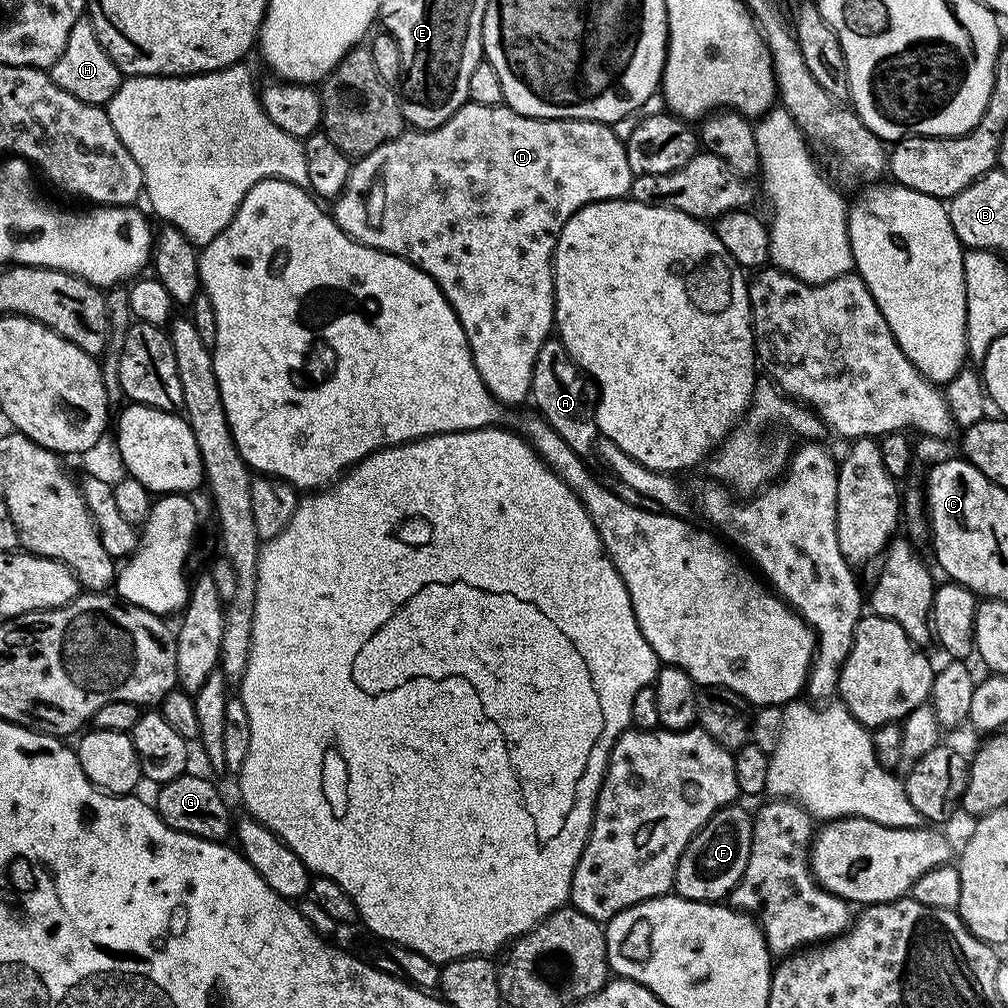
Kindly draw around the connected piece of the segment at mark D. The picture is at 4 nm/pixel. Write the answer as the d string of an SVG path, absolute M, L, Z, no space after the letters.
M466 103L445 122L437 128L427 130L408 130L405 131L397 140L386 142L382 146L378 146L378 150L374 150L370 154L359 157L353 163L350 170L350 178L346 182L346 186L342 190L342 194L336 197L330 208L330 215L335 220L338 227L341 228L352 240L358 240L361 244L365 244L367 248L377 248L383 252L389 252L395 256L401 256L404 260L410 261L415 268L422 270L436 283L442 290L442 294L448 299L448 305L454 310L454 314L458 318L458 322L462 326L462 330L468 339L468 345L472 351L474 358L474 366L478 366L478 374L482 374L482 382L490 390L490 394L495 400L499 400L505 406L511 404L520 404L523 400L527 401L532 394L532 375L534 374L534 358L538 358L538 350L542 350L542 342L546 342L553 335L554 325L556 322L556 278L554 275L554 257L556 255L556 243L562 234L562 226L566 226L568 219L578 210L582 210L588 204L593 204L599 200L619 200L627 197L632 191L632 171L630 170L630 162L626 162L626 150L624 149L624 141L618 139L614 134L614 130L607 124L601 124L599 120L543 120L542 118L530 118L518 114L513 108L501 106L478 106L474 103Z

